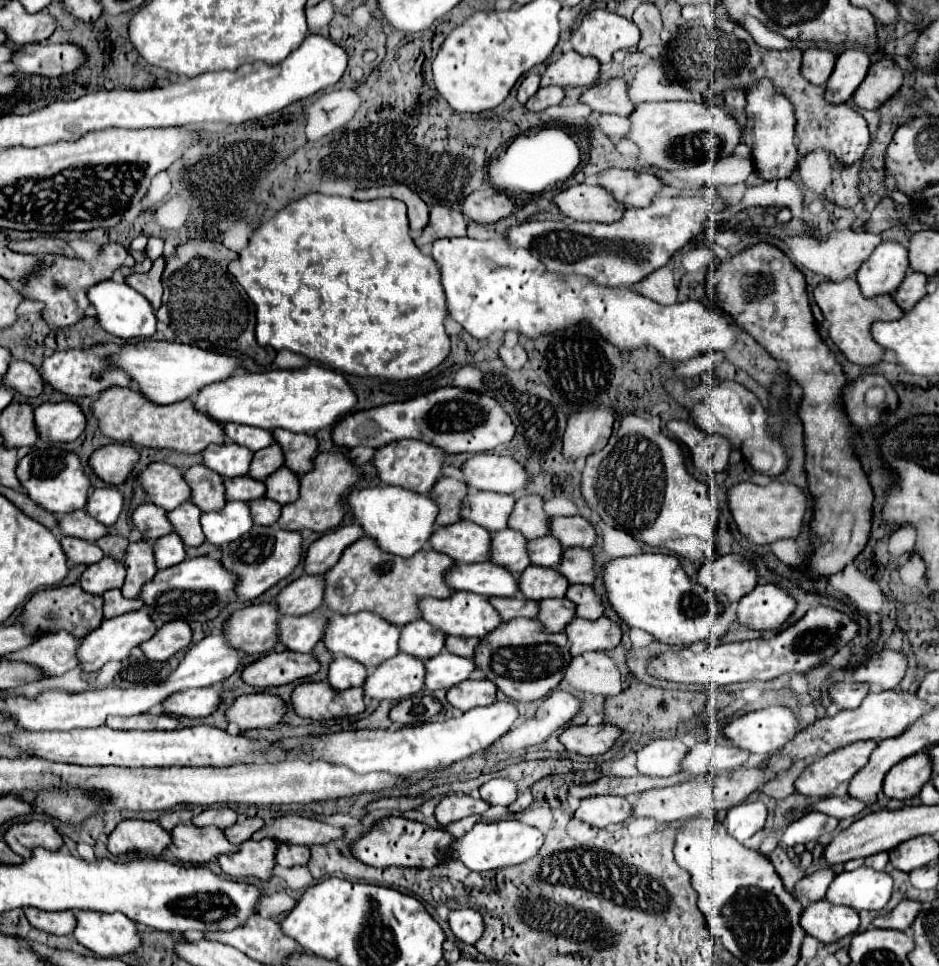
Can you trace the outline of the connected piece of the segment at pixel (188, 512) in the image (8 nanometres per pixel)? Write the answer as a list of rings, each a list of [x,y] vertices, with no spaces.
[[[184,501],[182,505],[178,505],[176,509],[172,509],[170,513],[166,513],[168,521],[172,523],[176,535],[184,541],[184,545],[188,547],[198,547],[204,543],[202,537],[202,527],[198,523],[198,517],[202,515],[202,511],[192,505],[190,501]]]

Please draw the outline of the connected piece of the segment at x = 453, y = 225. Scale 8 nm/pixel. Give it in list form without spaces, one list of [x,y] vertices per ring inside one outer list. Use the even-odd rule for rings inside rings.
[[[436,205],[430,209],[430,223],[416,239],[416,245],[424,247],[424,245],[432,245],[434,241],[444,239],[444,237],[464,237],[464,235],[466,235],[466,221],[464,221],[462,213]]]

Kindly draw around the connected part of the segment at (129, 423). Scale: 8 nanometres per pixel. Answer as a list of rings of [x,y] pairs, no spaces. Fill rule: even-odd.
[[[110,387],[92,401],[90,409],[98,421],[98,429],[116,443],[132,443],[150,449],[174,449],[180,453],[200,453],[212,443],[224,443],[222,425],[192,409],[188,399],[170,405],[156,405],[130,387]]]

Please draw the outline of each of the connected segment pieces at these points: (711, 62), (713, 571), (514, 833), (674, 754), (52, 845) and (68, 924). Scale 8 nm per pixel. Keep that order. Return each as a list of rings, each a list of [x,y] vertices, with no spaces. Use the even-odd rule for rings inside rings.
[[[716,19],[712,23],[712,31],[704,25],[700,27],[684,27],[680,29],[674,39],[664,47],[662,63],[666,69],[666,77],[672,83],[680,83],[686,89],[698,89],[700,93],[710,95],[724,95],[728,89],[742,89],[748,91],[758,79],[770,79],[778,93],[790,99],[796,115],[796,137],[798,137],[798,151],[800,157],[808,155],[810,151],[824,149],[830,155],[834,155],[842,165],[852,165],[862,159],[868,143],[870,143],[870,131],[866,125],[866,119],[852,107],[838,105],[832,107],[824,101],[824,87],[816,87],[802,81],[800,75],[800,49],[788,49],[788,51],[776,51],[776,49],[764,49],[752,37],[748,31],[732,23],[730,19]]]
[[[734,553],[706,563],[698,571],[696,581],[710,593],[722,593],[732,603],[748,595],[758,585],[756,569],[746,561],[740,561],[740,555]]]
[[[504,819],[494,823],[476,823],[472,831],[468,831],[452,845],[452,855],[458,857],[472,871],[490,871],[490,869],[520,865],[532,859],[542,847],[542,843],[544,843],[544,835],[540,829],[520,823],[516,819]]]
[[[654,739],[636,751],[636,769],[640,775],[670,777],[678,773],[678,761],[686,755],[680,739]]]
[[[44,821],[12,825],[6,831],[4,841],[10,845],[10,849],[14,853],[22,855],[24,859],[28,859],[32,849],[36,849],[36,847],[42,847],[48,851],[58,851],[64,847],[64,839],[56,831],[56,827],[52,823],[44,823]]]
[[[26,907],[24,913],[26,913],[30,925],[34,925],[36,929],[42,929],[46,933],[52,933],[52,935],[70,935],[76,927],[76,917],[74,917],[72,911],[46,913],[42,909]]]

